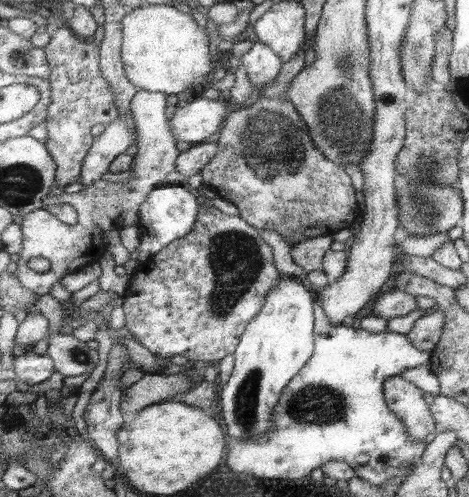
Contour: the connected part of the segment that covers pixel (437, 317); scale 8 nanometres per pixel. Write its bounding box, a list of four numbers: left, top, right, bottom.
[409,309,445,352]

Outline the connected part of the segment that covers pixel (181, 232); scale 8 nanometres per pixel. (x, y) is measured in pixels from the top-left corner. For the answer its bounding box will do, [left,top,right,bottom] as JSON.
[137,180,200,264]

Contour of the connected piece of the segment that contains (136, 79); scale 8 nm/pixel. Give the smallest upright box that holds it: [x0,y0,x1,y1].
[122,4,215,94]

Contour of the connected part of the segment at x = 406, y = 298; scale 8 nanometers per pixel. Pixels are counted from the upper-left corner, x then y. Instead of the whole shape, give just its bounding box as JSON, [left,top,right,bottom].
[372,288,419,319]

